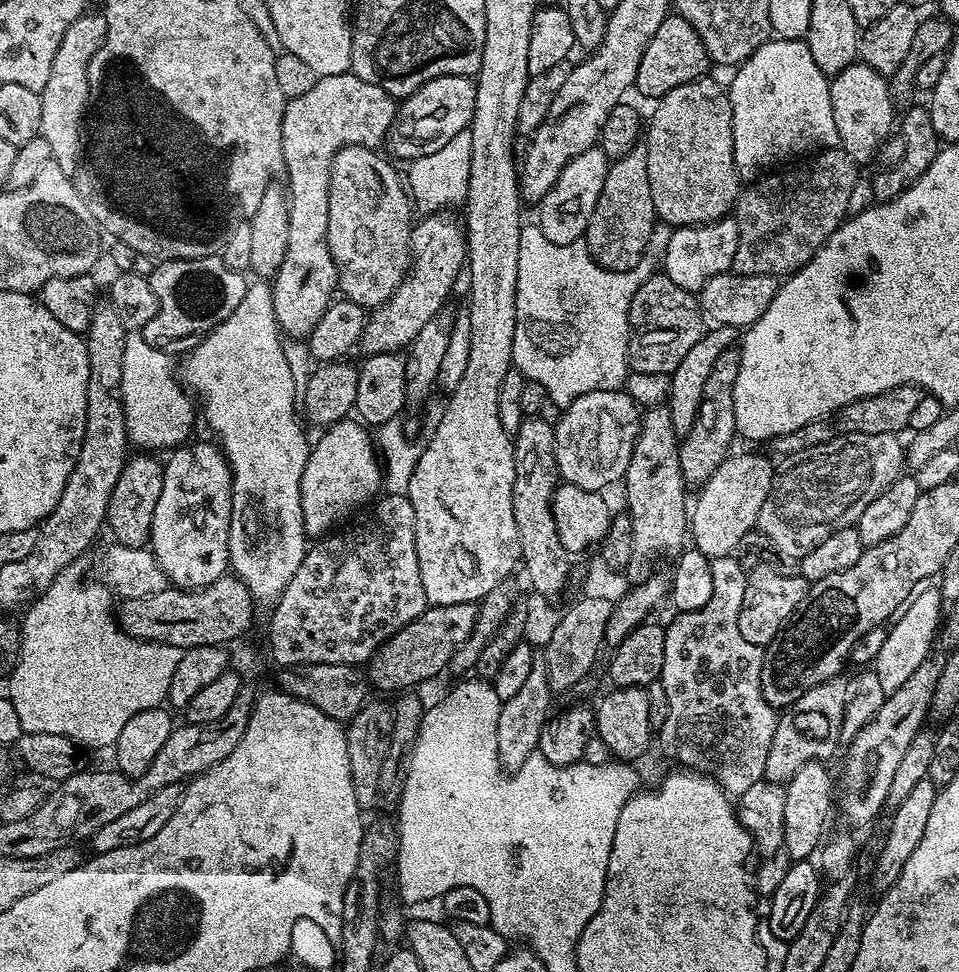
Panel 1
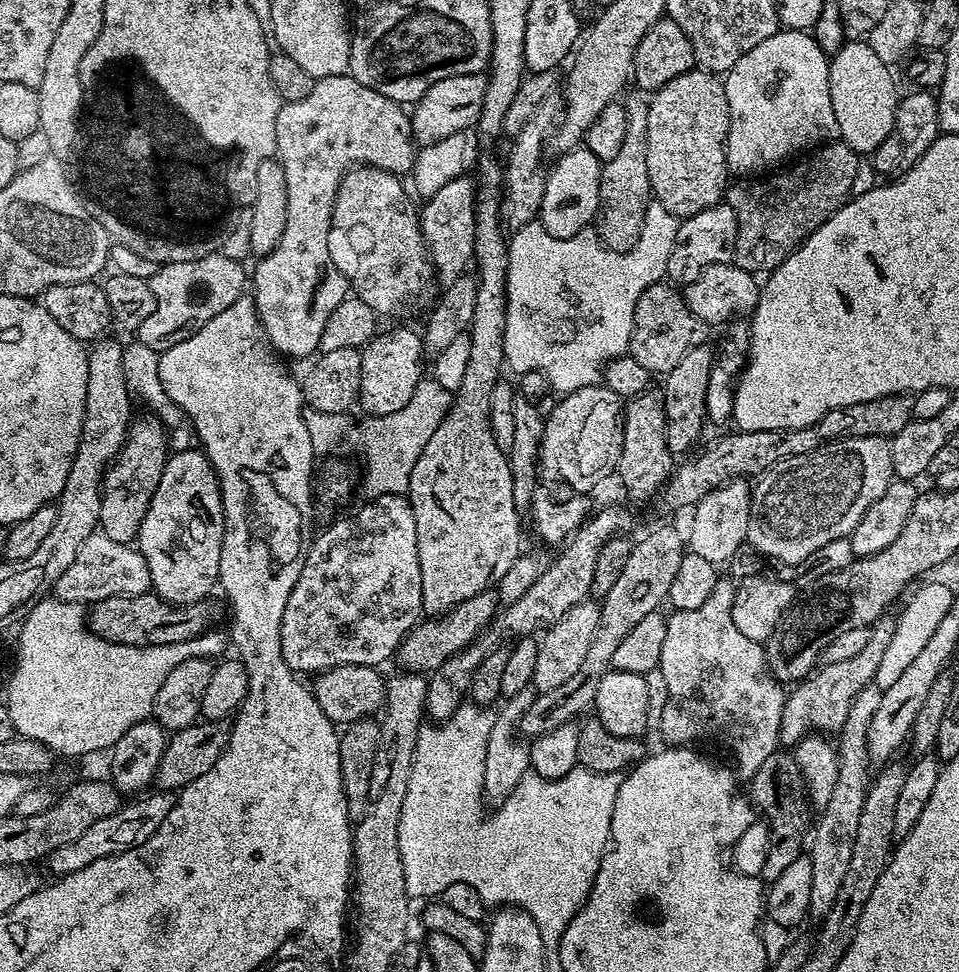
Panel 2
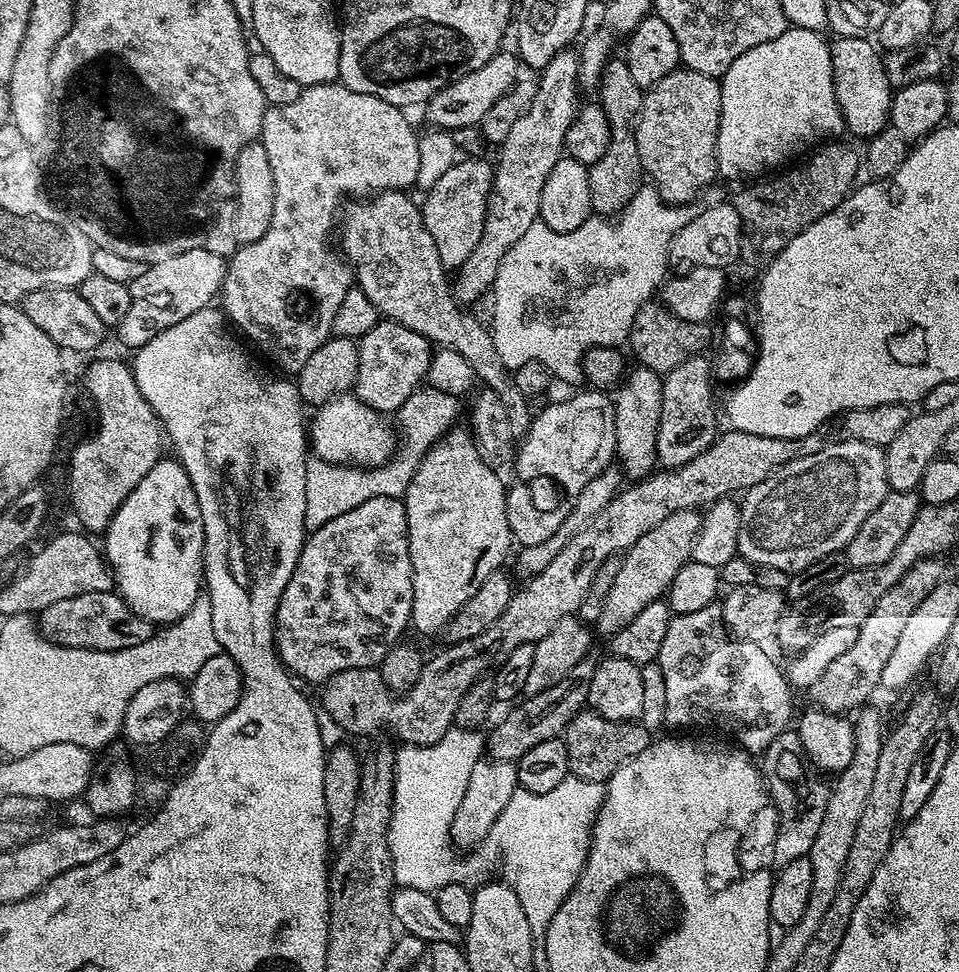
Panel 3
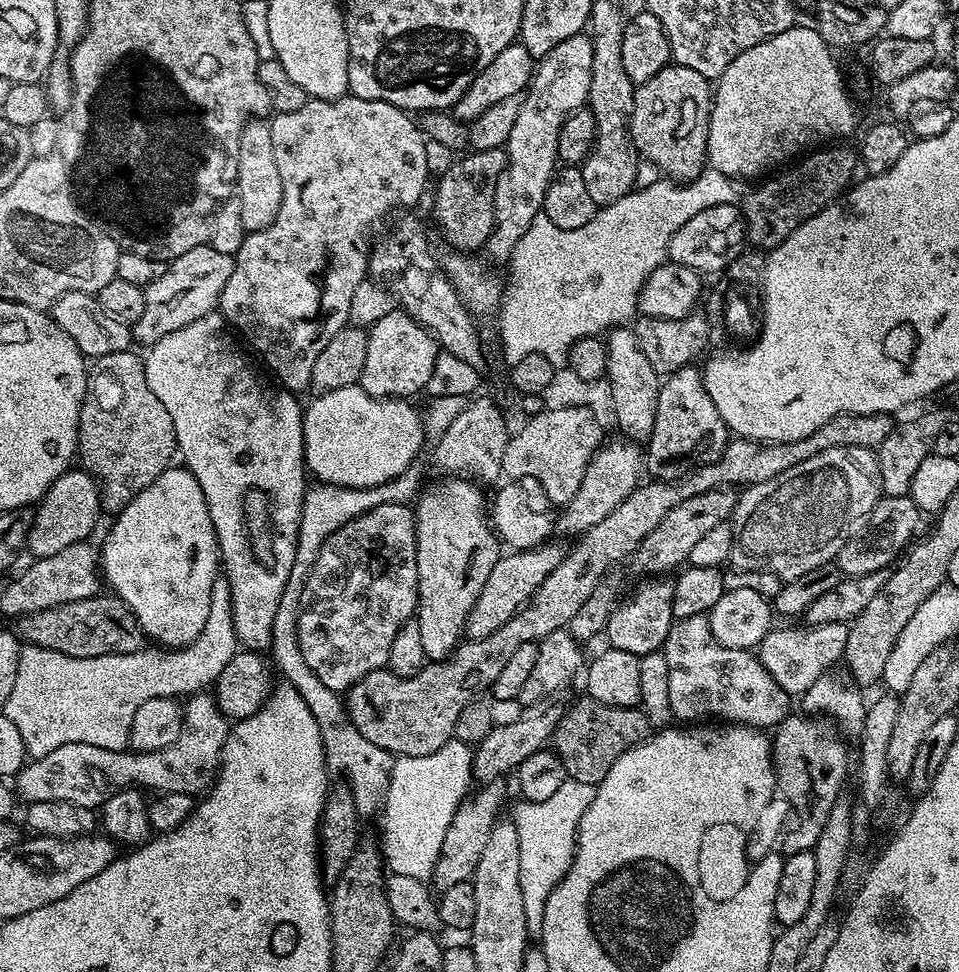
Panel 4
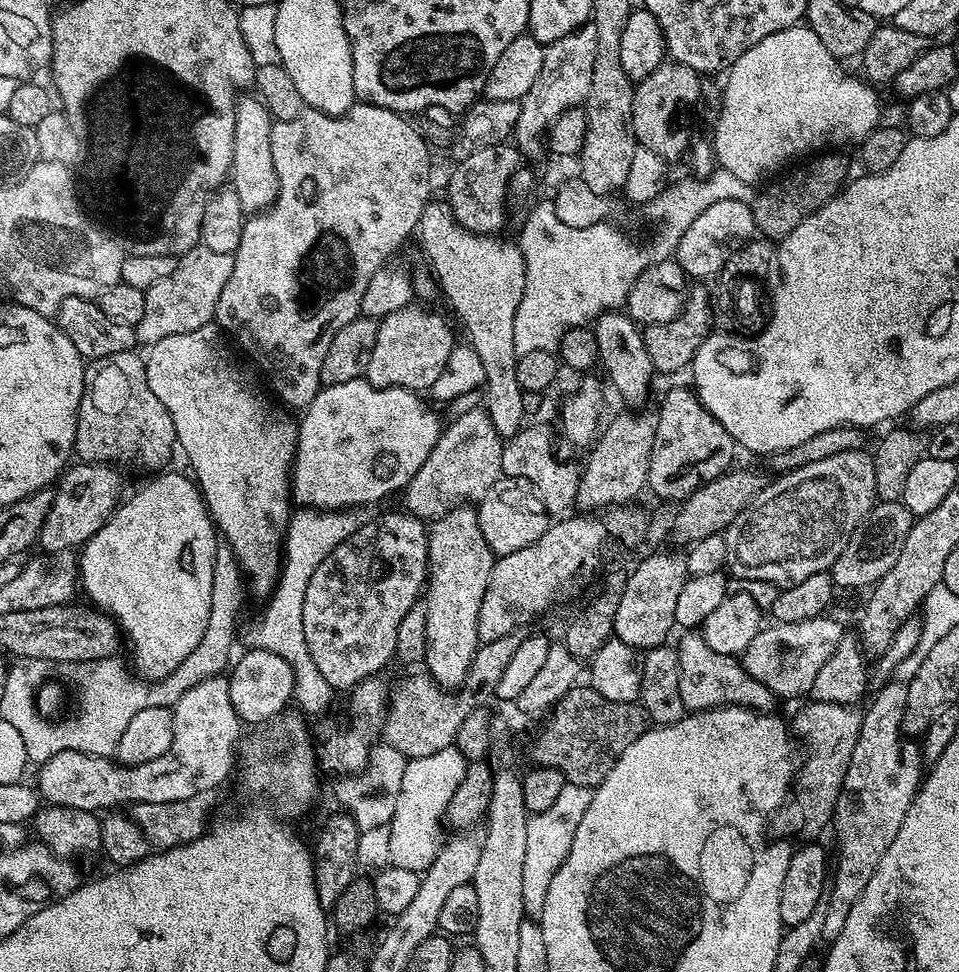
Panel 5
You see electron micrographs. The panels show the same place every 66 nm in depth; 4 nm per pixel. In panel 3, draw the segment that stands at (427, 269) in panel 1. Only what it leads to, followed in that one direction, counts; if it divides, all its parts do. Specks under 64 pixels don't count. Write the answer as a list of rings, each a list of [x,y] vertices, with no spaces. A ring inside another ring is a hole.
[[[460,158],[450,166],[450,170],[446,170],[446,174],[442,174],[442,178],[438,178],[438,182],[434,182],[432,188],[427,189],[425,196],[428,197],[422,200],[426,230],[430,230],[430,238],[434,238],[434,242],[438,246],[438,258],[442,258],[442,266],[446,270],[460,268],[462,262],[466,262],[466,258],[470,258],[474,246],[478,246],[478,238],[482,238],[486,210],[488,209],[488,195],[492,192],[493,171],[493,165],[487,164],[484,160]]]

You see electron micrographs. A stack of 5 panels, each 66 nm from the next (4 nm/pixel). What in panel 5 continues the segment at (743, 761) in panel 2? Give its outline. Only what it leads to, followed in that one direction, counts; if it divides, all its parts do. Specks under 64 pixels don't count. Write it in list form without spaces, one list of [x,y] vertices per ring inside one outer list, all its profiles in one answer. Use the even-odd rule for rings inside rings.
[[[688,630],[683,635],[675,649],[680,667],[678,687],[682,690],[685,709],[704,712],[707,708],[727,708],[729,704],[739,708],[755,708],[757,712],[775,709],[775,704],[778,704],[777,696],[769,688],[762,686],[758,678],[750,678],[750,674],[737,657],[710,650],[699,631]]]

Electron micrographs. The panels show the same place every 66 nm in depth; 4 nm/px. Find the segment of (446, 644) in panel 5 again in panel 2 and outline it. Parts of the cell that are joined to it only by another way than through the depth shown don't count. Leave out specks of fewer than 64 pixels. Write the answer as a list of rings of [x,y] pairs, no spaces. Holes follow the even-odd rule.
[[[484,156],[476,172],[474,275],[478,296],[474,298],[474,314],[467,333],[470,359],[462,386],[453,395],[446,418],[442,418],[442,426],[434,430],[426,450],[414,462],[406,493],[414,510],[418,562],[422,566],[422,602],[428,614],[449,612],[458,602],[485,591],[522,553],[522,512],[514,502],[512,465],[498,446],[490,422],[490,394],[501,379],[500,368],[505,367],[508,240],[500,214],[504,169],[501,161]]]

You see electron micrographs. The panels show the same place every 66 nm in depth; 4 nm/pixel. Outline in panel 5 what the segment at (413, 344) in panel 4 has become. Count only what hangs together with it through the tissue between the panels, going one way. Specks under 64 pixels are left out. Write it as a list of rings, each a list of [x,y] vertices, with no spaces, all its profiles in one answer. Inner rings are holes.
[[[413,302],[394,314],[383,317],[378,323],[378,338],[374,341],[370,362],[364,376],[376,388],[408,388],[412,392],[427,393],[434,386],[438,374],[450,359],[458,337],[452,333],[448,320],[431,312],[431,307]],[[424,307],[424,308],[419,308]]]

